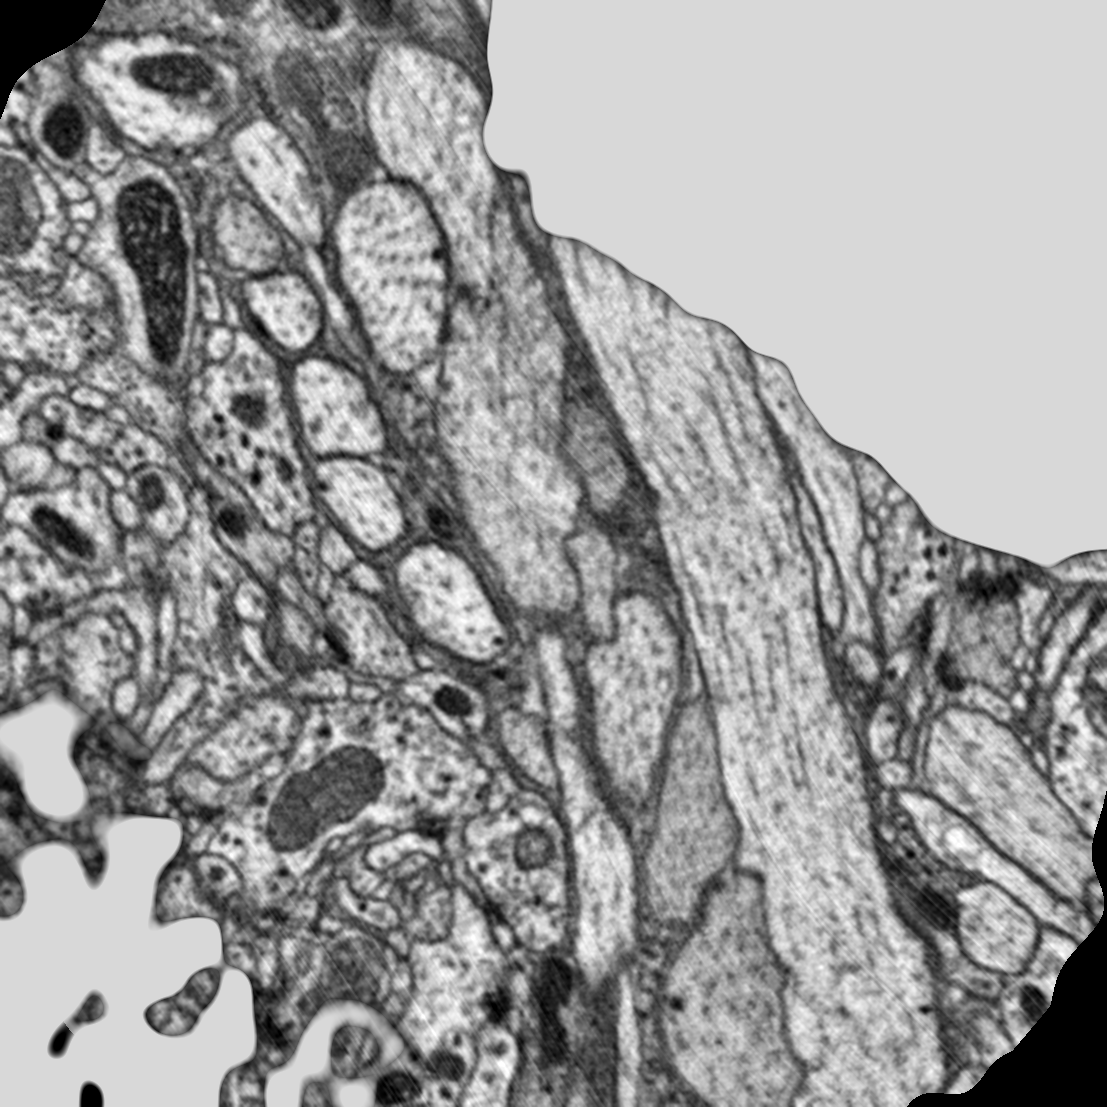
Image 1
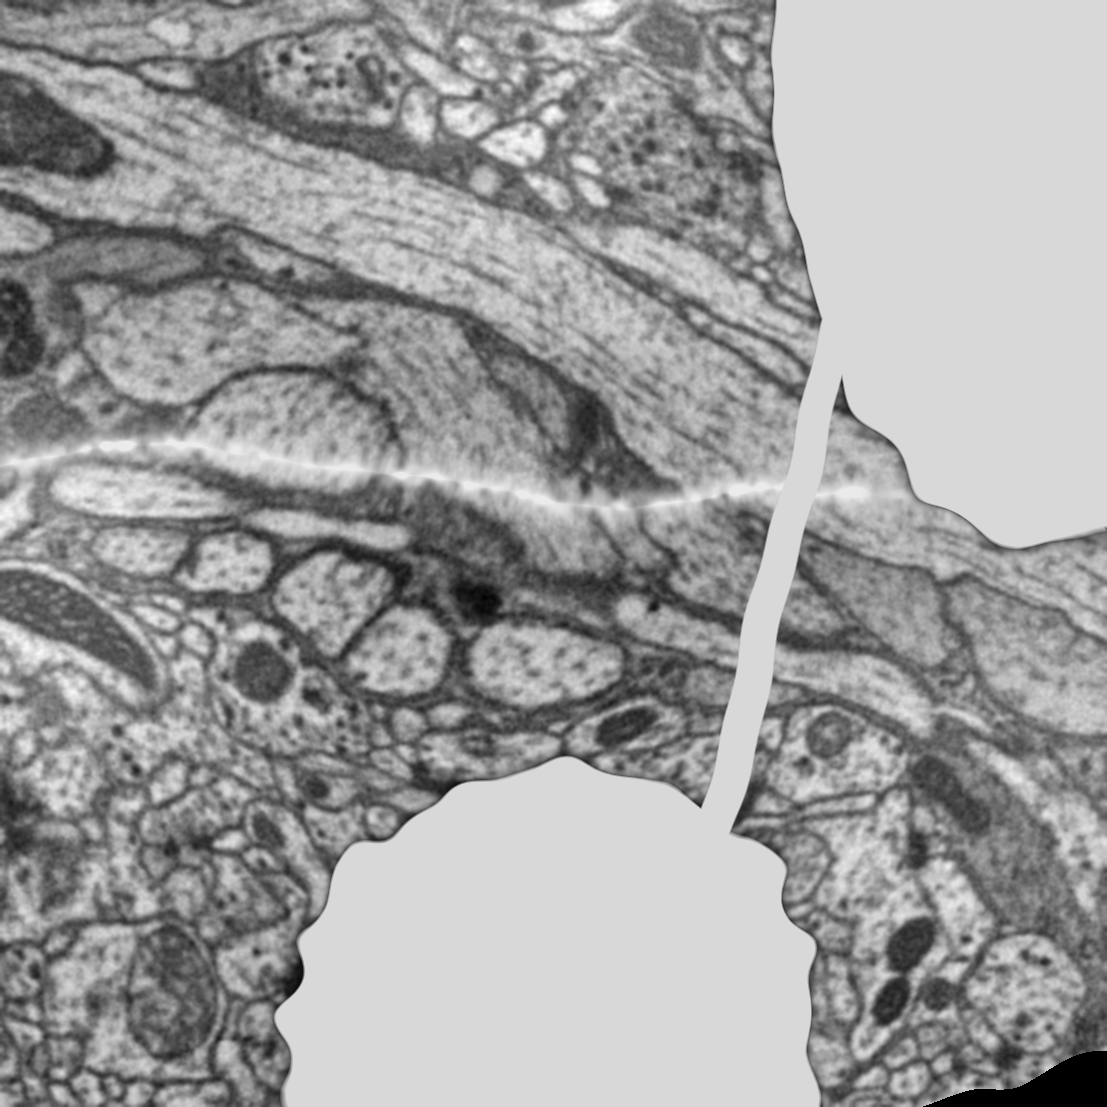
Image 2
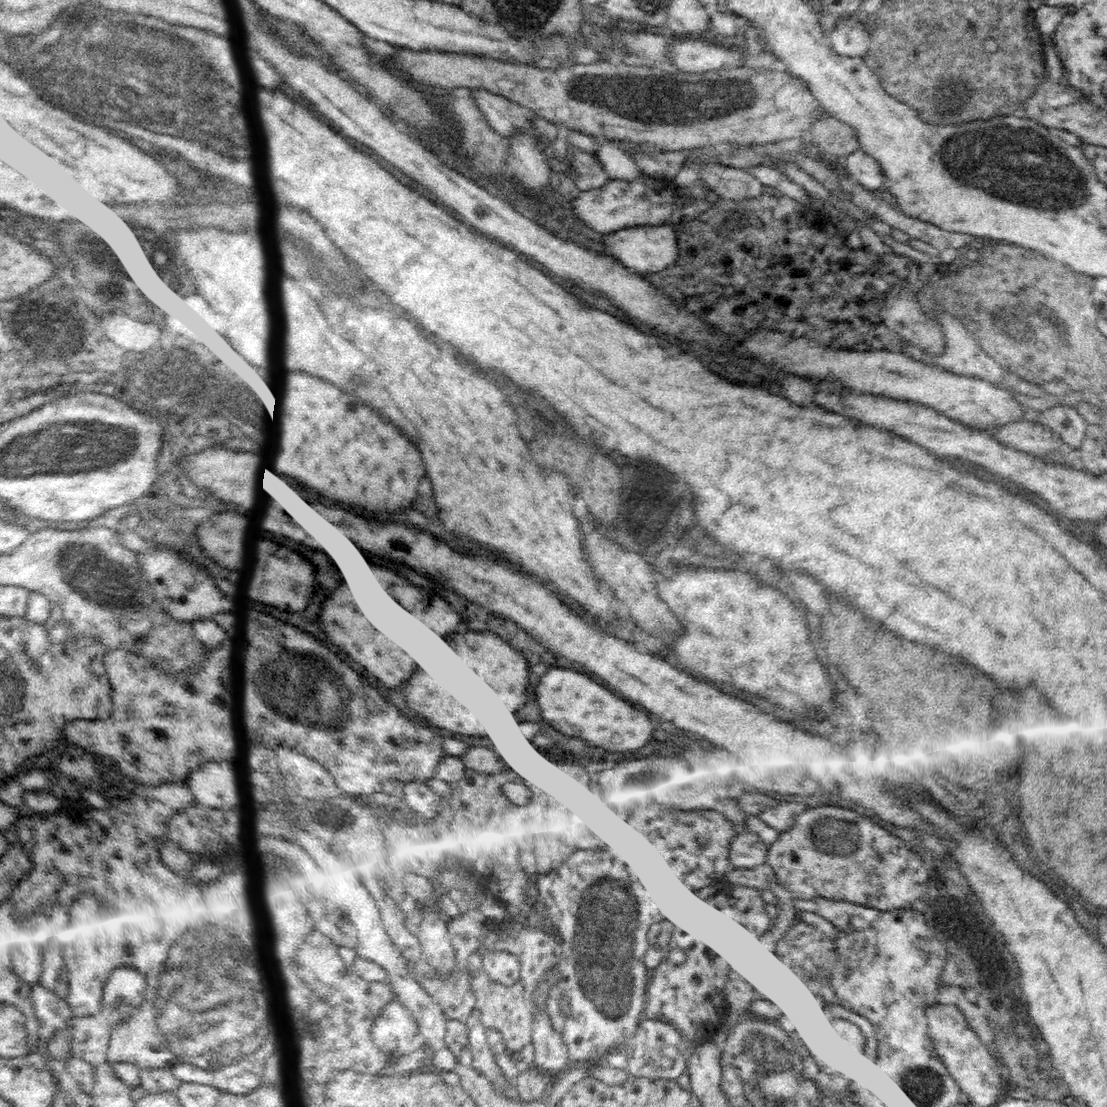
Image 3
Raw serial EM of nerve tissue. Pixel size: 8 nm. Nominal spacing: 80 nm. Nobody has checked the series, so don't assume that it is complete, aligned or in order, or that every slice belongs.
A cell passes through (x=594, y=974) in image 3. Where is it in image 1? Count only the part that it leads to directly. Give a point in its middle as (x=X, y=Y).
(x=355, y=770)

